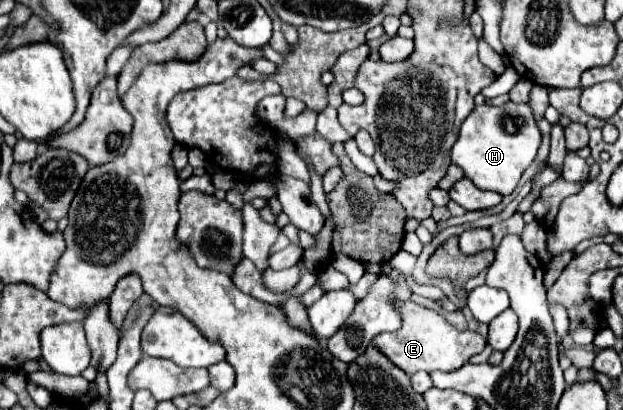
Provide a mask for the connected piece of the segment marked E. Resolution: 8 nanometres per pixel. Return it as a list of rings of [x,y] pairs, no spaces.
[[[400,302],[398,312],[402,316],[402,328],[396,332],[386,332],[376,336],[374,346],[388,356],[400,370],[404,370],[408,376],[412,376],[418,370],[424,372],[434,372],[434,370],[442,370],[442,372],[452,372],[458,370],[460,366],[464,366],[468,362],[470,356],[480,354],[486,346],[486,340],[476,334],[476,332],[458,332],[452,324],[448,324],[444,320],[444,316],[440,316],[434,310],[428,310],[416,302]]]

